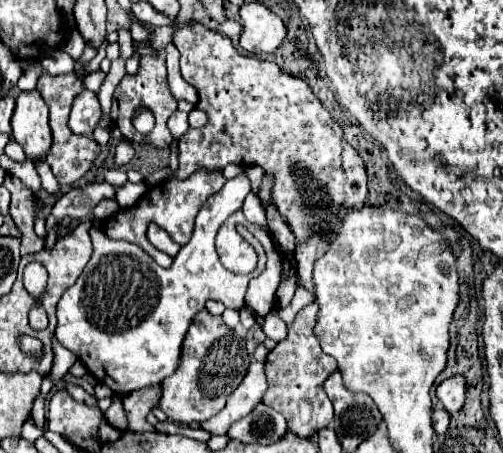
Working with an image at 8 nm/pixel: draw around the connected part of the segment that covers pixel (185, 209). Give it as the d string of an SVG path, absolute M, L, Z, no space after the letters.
M199 170L199 172L193 172L193 174L191 174L189 178L185 178L185 180L175 180L175 178L163 180L161 184L149 188L149 192L139 200L137 206L133 206L133 208L129 208L129 210L123 210L123 212L119 210L119 212L113 216L113 218L115 218L113 222L103 222L103 224L101 224L101 230L103 230L109 238L129 240L129 242L141 246L159 266L167 268L167 266L171 266L173 258L167 256L167 254L163 254L163 252L159 252L157 248L153 248L153 244L147 240L147 234L145 234L147 226L149 226L151 222L155 222L157 226L161 226L163 230L167 230L169 236L171 236L177 244L185 244L185 242L191 238L193 222L195 222L195 216L199 214L201 206L205 204L205 200L207 200L211 194L219 192L225 182L227 182L227 180L225 180L225 176L223 176L221 170Z

